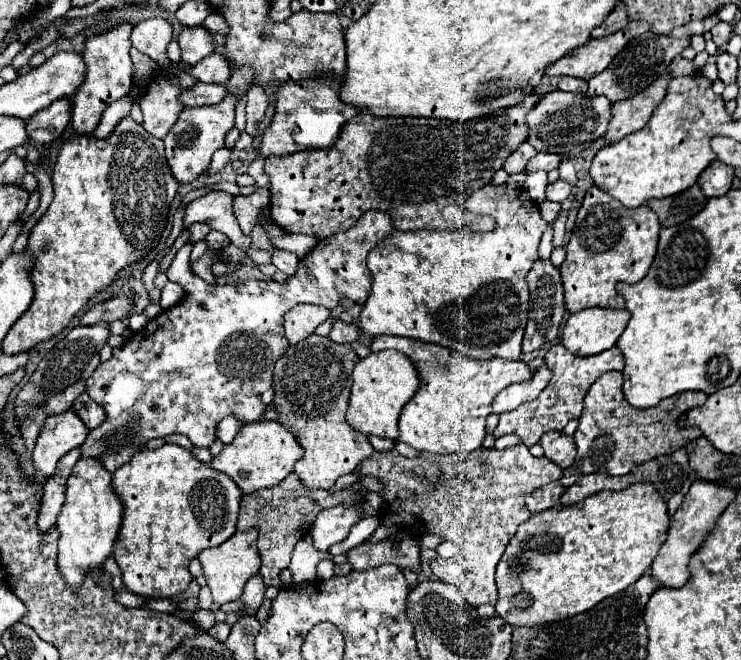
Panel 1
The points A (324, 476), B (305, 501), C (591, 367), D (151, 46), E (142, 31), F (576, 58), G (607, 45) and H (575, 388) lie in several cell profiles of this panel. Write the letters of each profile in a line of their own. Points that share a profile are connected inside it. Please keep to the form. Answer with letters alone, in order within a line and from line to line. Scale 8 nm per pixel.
A
B
C H
D E
F G

